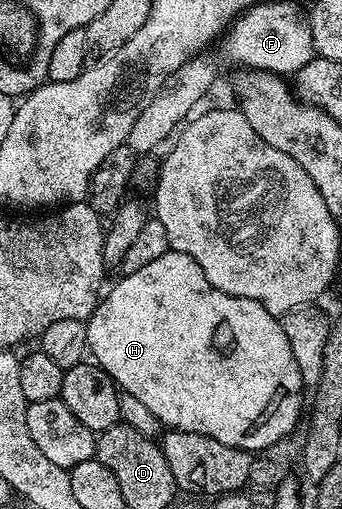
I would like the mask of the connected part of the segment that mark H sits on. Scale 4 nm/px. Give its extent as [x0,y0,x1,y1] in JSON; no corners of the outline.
[86,251,304,451]

